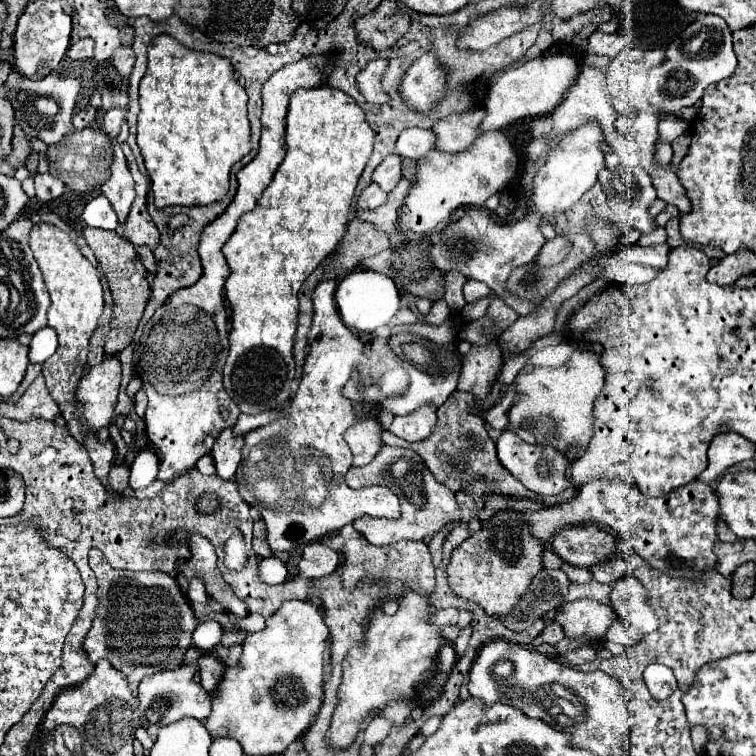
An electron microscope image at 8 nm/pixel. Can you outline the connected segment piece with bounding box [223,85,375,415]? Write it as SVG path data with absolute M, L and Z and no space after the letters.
M319 85L313 89L297 89L297 93L293 93L287 115L287 155L273 181L257 201L257 207L239 219L235 233L223 247L223 255L231 267L225 293L233 309L223 385L241 413L255 415L271 407L281 407L289 401L295 375L293 337L299 315L297 293L303 281L335 249L347 229L353 191L365 163L371 157L373 137L373 129L369 127L363 109L345 91Z

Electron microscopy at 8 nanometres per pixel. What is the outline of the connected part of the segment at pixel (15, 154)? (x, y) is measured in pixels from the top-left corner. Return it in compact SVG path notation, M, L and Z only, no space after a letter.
M17 125L15 133L13 133L13 151L7 157L7 161L17 169L17 167L25 165L25 159L29 157L29 153L31 153L31 139Z

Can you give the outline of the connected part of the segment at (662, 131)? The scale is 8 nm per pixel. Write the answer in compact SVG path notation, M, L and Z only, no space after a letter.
M671 117L671 119L665 119L661 121L659 125L659 137L667 143L671 143L673 139L677 139L679 135L687 133L687 121L681 119L681 117Z

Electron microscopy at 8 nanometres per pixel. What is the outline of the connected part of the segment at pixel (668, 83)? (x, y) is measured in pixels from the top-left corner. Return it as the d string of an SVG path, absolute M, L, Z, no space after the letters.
M703 15L691 23L665 51L665 61L649 69L647 77L651 79L651 97L647 99L661 115L677 115L683 107L693 107L701 99L703 91L733 75L737 59L731 47L731 31L725 21L717 15Z

